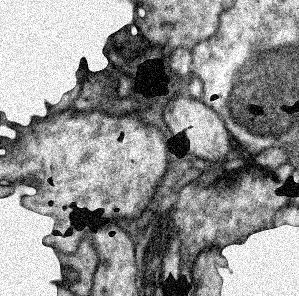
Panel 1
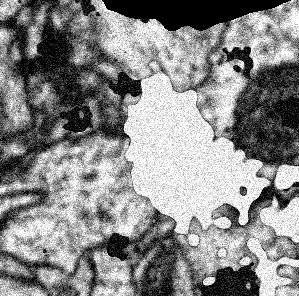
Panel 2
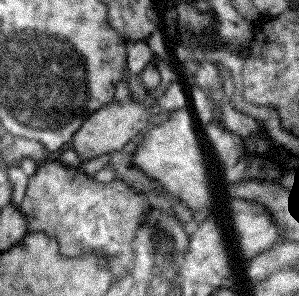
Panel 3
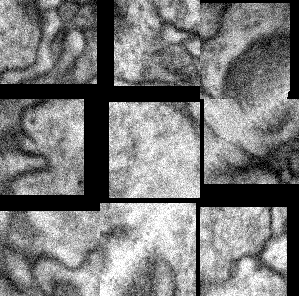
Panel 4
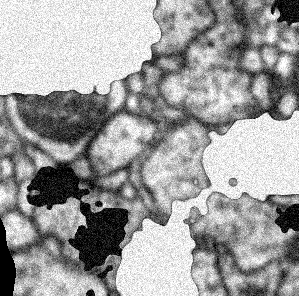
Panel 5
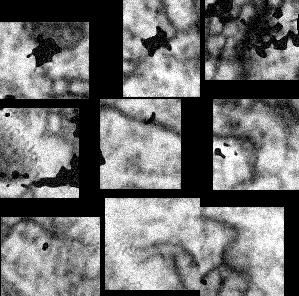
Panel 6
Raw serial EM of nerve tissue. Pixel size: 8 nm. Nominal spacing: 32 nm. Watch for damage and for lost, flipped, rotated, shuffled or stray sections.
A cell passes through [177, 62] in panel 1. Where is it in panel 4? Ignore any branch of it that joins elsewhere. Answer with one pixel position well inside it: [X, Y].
[198, 46]

